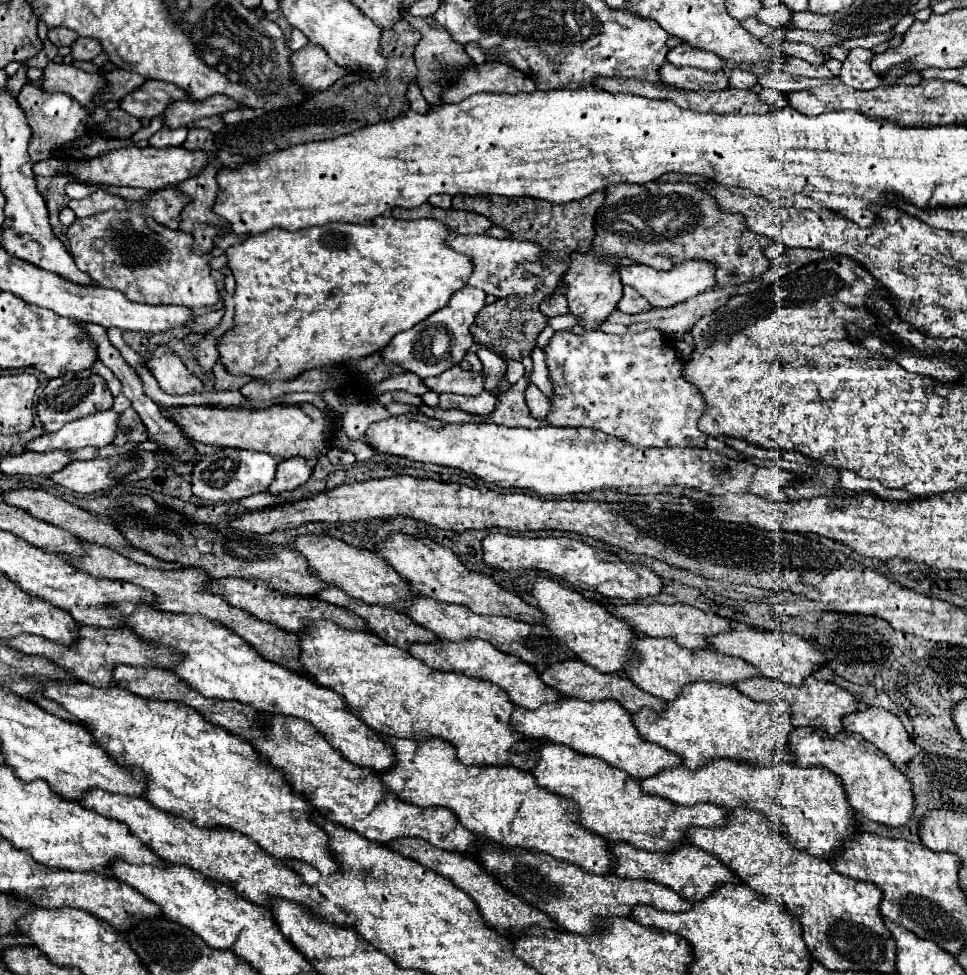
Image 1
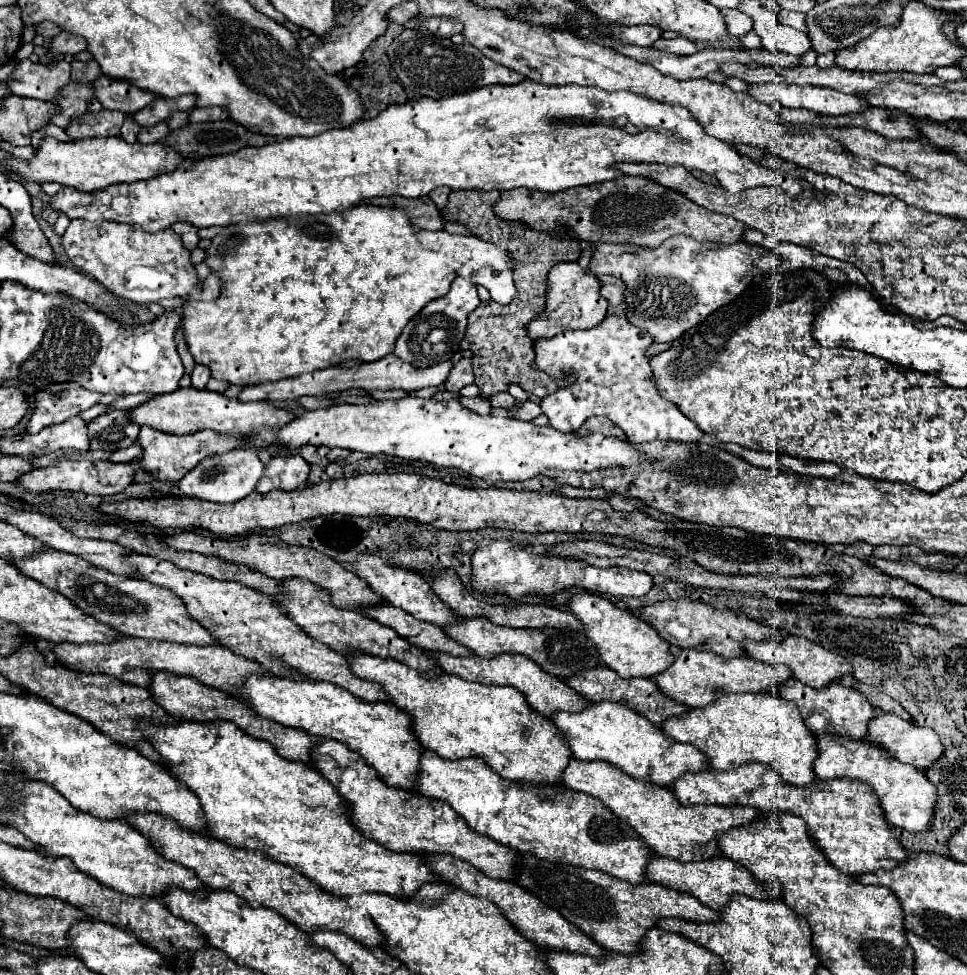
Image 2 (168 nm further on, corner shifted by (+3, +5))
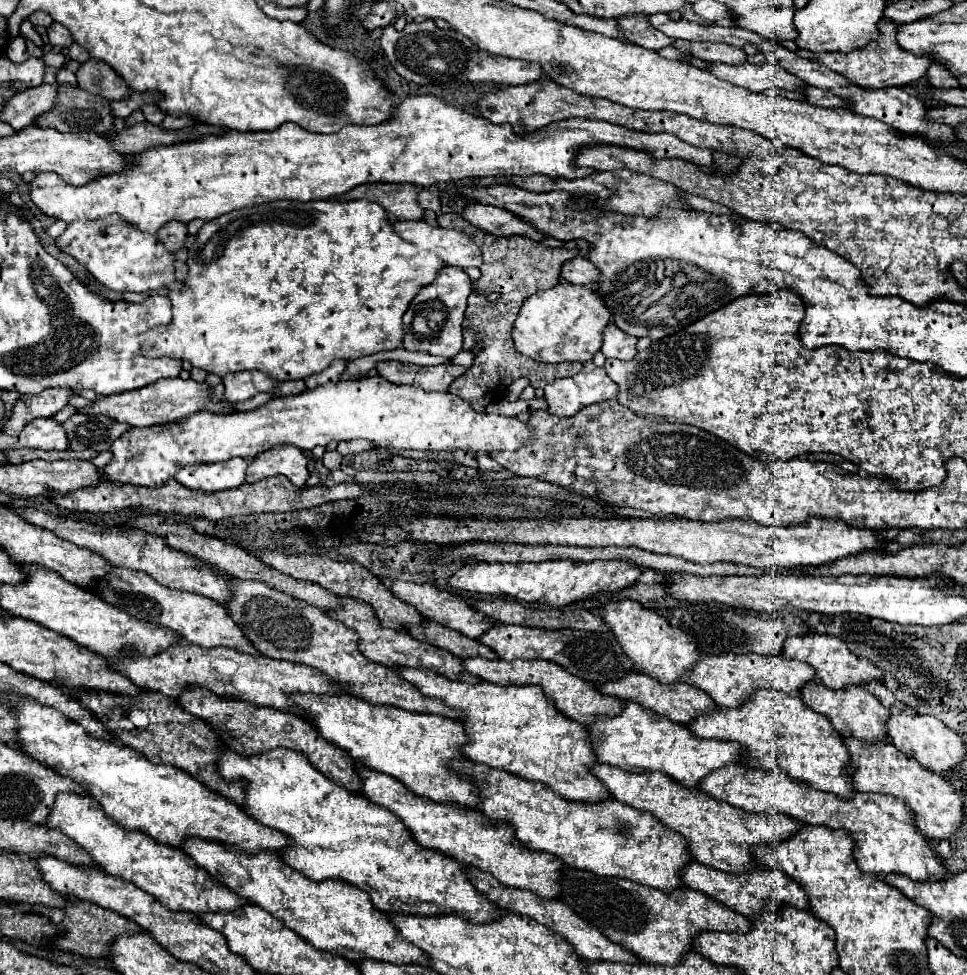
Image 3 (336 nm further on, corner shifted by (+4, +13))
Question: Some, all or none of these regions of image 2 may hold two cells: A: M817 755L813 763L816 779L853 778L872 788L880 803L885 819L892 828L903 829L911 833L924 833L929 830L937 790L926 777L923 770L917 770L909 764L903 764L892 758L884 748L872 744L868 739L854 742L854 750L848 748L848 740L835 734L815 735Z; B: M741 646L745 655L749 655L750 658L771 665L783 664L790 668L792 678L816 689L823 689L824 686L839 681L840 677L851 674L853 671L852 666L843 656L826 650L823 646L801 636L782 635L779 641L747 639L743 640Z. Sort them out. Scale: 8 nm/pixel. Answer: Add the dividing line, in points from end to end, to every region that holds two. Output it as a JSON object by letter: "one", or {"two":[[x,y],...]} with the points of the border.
{"A":"one","B":"one"}

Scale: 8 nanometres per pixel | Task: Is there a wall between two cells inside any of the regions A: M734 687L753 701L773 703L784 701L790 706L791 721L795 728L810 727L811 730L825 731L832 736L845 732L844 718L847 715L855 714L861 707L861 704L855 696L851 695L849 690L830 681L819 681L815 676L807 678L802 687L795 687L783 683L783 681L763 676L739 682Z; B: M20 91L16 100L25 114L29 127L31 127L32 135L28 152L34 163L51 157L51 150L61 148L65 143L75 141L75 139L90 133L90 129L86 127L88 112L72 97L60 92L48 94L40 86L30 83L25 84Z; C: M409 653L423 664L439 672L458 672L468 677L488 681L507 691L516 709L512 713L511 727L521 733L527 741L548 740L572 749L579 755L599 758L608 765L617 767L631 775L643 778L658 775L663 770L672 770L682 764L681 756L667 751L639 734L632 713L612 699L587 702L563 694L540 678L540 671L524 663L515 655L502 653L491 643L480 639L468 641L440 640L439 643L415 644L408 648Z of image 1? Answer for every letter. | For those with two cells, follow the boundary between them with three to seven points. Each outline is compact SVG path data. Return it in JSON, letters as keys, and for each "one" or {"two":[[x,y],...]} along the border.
{"A":"one","B":"one","C":{"two":[[564,697],[555,702],[547,702],[536,709],[516,707]]}}

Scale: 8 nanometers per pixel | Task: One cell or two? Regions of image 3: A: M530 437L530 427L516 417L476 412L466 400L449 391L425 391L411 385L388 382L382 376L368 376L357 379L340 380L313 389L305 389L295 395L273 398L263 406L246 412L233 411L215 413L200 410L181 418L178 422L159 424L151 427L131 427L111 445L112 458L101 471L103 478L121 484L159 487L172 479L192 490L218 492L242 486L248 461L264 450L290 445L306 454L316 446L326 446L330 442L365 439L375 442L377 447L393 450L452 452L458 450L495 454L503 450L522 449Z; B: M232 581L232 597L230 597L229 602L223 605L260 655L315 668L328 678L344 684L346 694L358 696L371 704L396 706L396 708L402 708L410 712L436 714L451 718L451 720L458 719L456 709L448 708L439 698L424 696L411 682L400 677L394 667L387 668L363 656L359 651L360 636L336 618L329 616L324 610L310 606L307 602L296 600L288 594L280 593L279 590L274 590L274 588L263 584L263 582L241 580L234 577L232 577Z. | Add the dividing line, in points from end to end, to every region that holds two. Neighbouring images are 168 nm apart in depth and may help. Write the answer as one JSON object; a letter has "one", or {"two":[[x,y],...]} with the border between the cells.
{"A":{"two":[[248,460],[244,457],[231,457],[212,463],[190,464],[183,466],[174,478]]},"B":"one"}

